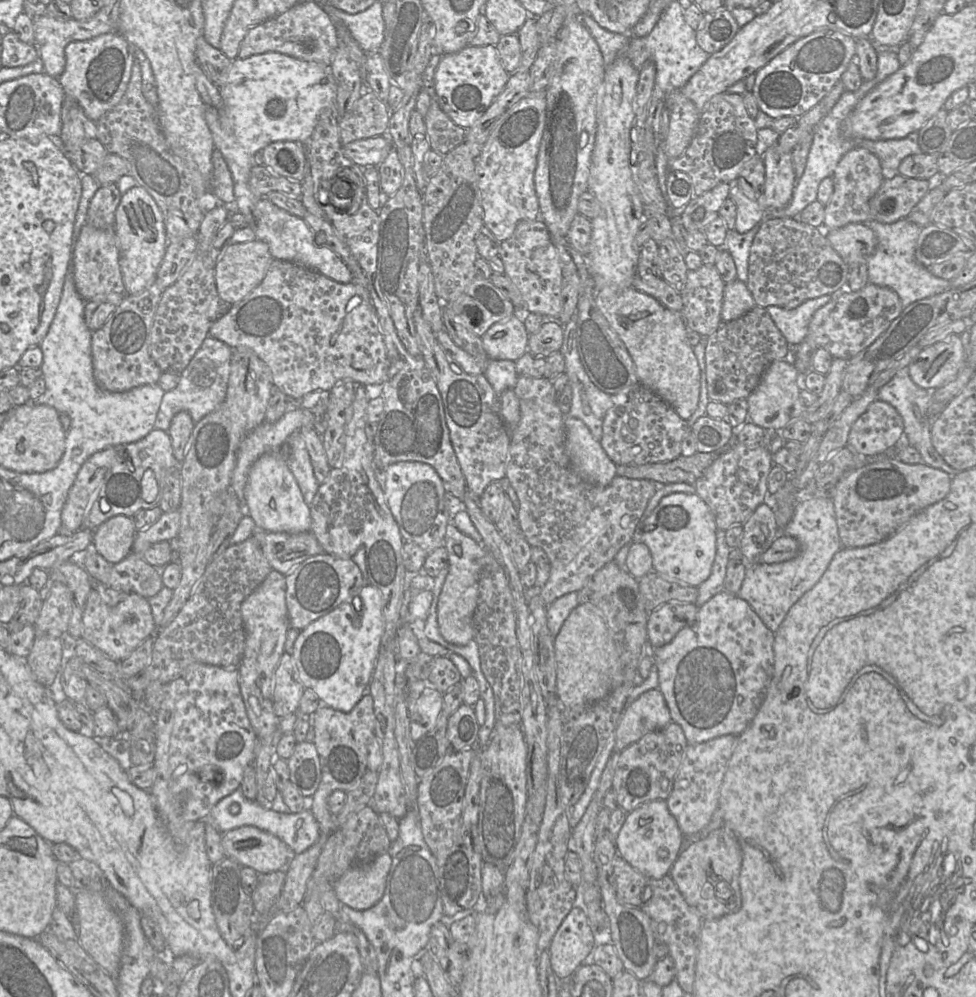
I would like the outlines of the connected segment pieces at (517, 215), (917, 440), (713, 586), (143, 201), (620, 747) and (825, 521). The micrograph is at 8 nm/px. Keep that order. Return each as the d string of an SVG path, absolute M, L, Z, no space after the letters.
M545 90L529 92L499 119L475 159L484 225L500 242L512 236L520 221L539 217L534 173L545 121Z
M908 367L900 369L891 380L878 390L877 396L878 399L892 405L901 415L904 423L904 441L919 451L923 463L941 469L951 477L955 476L959 472L945 462L932 444L932 420L929 417L931 391L917 386L911 380Z
M717 529L716 532L716 556L710 576L706 581L697 587L698 596L695 604L701 607L714 595L724 591L724 579L727 572L728 557L730 548L726 543L724 530Z
M134 186L122 194L115 213L115 235L126 293L139 294L156 281L169 242L162 212L142 186Z
M651 689L626 706L615 730L615 751L621 752L637 742L645 734L662 729L671 722L671 715L664 696L659 689Z
M815 496L797 503L790 522L781 534L798 541L798 555L785 562L748 566L738 593L773 633L777 632L791 607L818 583L834 555L842 548L831 496Z

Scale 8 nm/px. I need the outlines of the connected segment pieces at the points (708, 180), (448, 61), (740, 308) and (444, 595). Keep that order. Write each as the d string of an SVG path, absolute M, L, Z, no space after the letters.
M723 92L713 96L699 113L696 132L684 153L675 159L668 159L669 171L683 171L694 185L694 196L701 196L718 184L736 180L751 158L756 156L757 128L749 116L741 94Z
M467 45L453 53L443 53L435 71L435 91L441 109L457 125L470 128L505 87L510 74L503 68L495 45Z
M735 279L724 286L723 304L721 310L722 322L738 319L756 306L747 284Z
M451 520L447 525L444 546L448 553L448 574L438 598L438 627L446 641L463 646L474 640L473 614L478 602L480 572L484 556L489 551L483 544L477 544L460 532Z

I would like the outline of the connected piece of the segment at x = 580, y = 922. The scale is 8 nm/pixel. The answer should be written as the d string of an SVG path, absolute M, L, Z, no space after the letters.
M573 907L562 921L548 948L551 966L556 977L560 980L570 979L584 964L595 946L594 933L585 911L580 907Z

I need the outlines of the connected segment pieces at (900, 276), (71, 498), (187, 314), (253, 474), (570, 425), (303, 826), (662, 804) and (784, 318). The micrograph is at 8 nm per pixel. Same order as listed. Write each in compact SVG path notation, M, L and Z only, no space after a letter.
M907 218L890 224L876 220L864 224L867 224L877 237L876 249L867 259L869 283L894 290L901 300L902 309L917 300L940 294L952 288L951 281L934 276L928 268L916 260L916 242L923 227Z
M108 447L91 455L81 466L62 508L60 533L72 534L82 529L85 515L101 487L107 472L110 470L117 452L118 447Z
M220 203L205 212L197 233L198 246L193 259L179 279L162 293L150 337L150 356L162 372L180 374L209 336L210 327L220 317L222 301L216 287L215 266L212 266L210 250L230 214L228 206Z
M279 452L264 454L252 465L244 489L244 509L260 530L291 534L311 530L310 506L304 501L286 459Z
M564 417L565 449L574 472L592 484L607 486L616 476L617 465L607 456L600 442L579 419Z
M238 788L230 795L221 799L210 811L207 819L222 834L242 827L254 826L277 836L295 854L302 853L313 845L320 836L319 825L310 810L303 810L299 813L282 813L261 806L256 800L247 799L242 790Z
M653 800L640 804L627 814L615 844L617 853L632 867L648 878L660 879L669 874L684 846L684 836L666 800Z
M826 294L806 300L791 310L779 306L768 306L766 310L786 341L790 345L798 345L803 342L808 334L809 324L815 312L826 305L832 298L832 294Z

